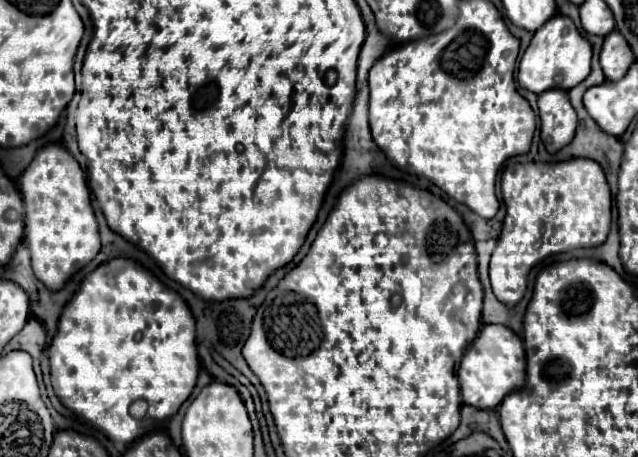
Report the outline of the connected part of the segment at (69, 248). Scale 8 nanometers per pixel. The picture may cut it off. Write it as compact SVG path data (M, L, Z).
M49 144L35 154L23 172L21 194L25 202L25 244L31 252L33 272L49 290L61 290L101 248L85 172L63 146Z

